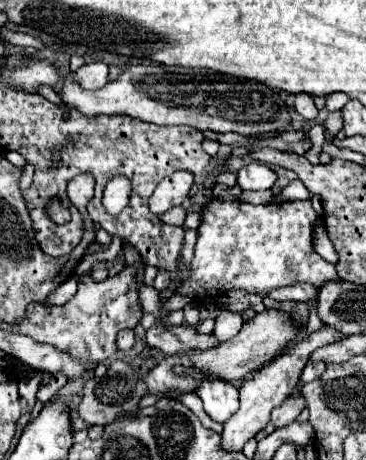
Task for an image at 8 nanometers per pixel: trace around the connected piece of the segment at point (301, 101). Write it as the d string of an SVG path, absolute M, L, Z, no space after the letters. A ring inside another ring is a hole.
M295 95L295 109L305 119L317 119L317 113L319 113L319 109L313 103L313 97L309 95Z

